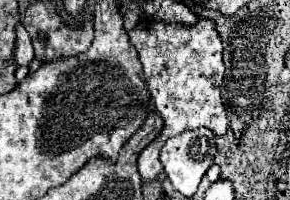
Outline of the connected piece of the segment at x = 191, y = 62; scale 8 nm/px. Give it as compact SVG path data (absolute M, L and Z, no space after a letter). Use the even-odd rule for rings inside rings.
M200 17L194 27L184 27L178 23L148 27L148 23L142 23L130 29L128 35L144 65L144 81L148 83L156 113L164 121L162 133L138 157L138 171L142 181L152 181L162 171L160 149L166 139L198 127L206 127L216 135L224 135L228 131L230 119L220 95L224 77L222 41L214 21L204 17Z

